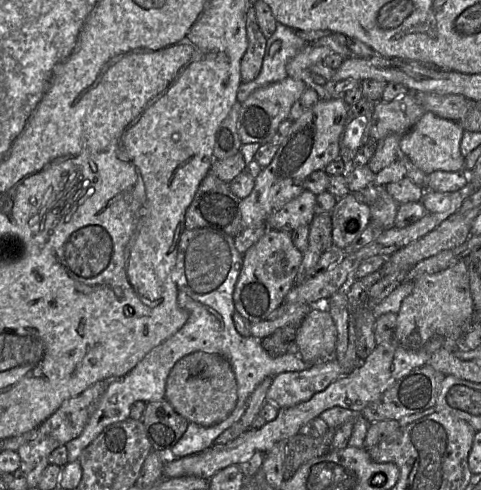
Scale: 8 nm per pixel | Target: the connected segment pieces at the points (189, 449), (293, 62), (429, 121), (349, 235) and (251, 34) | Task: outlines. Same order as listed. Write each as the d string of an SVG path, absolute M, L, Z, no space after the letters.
M212 227L184 229L180 236L175 266L172 270L172 280L177 286L177 301L181 308L188 312L187 322L175 334L154 347L146 356L125 376L107 381L106 390L102 395L109 394L113 402L111 419L121 422L130 418L130 408L136 401L145 403L162 401L165 399L166 381L173 366L183 357L196 351L218 354L224 357L231 365L237 384L237 404L231 414L222 422L203 427L189 422L188 427L180 440L171 448L170 459L183 458L205 451L215 444L217 437L236 423L246 410L246 403L256 387L267 377L275 377L283 372L296 372L310 368L312 365L302 360L300 355L285 353L279 357L270 357L261 345L261 339L252 336L243 337L235 328L233 314L236 311L233 302L233 292L242 267L243 255L234 245L234 237L222 230Z
M296 31L293 34L301 40L302 50L287 63L286 71L288 76L302 80L307 87L314 89L318 93L320 99L337 98L337 95L332 95L328 83L325 86L320 86L313 82L310 70L312 65L323 61L333 53L332 49L329 46L315 46L312 43L306 43L296 34Z
M425 112L417 123L401 136L400 153L411 160L426 175L434 171L464 170L465 157L460 151L463 132L464 129L457 121L440 118L432 112Z
M353 193L338 198L330 212L334 248L344 250L370 223L370 207L359 202Z
M249 5L246 13L248 47L241 60L242 83L253 81L260 73L265 56L267 38L260 30L254 5Z

